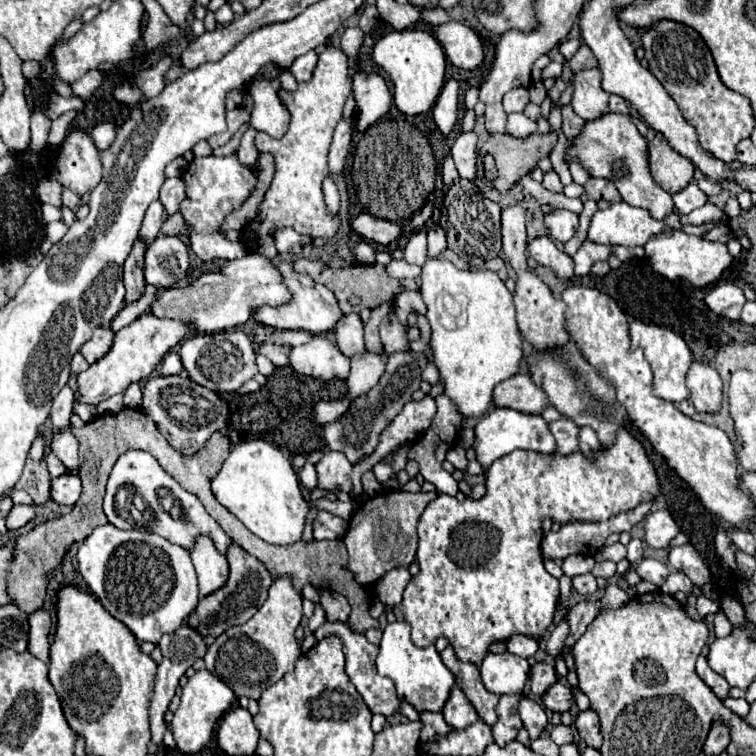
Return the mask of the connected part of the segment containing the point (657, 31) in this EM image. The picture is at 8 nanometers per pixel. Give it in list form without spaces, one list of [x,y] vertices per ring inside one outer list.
[[[659,20],[651,28],[643,30],[643,48],[649,72],[663,84],[669,96],[677,102],[683,118],[697,130],[701,146],[723,162],[733,162],[737,156],[735,146],[739,140],[749,138],[753,130],[753,112],[745,96],[729,90],[721,82],[703,38],[685,24]]]

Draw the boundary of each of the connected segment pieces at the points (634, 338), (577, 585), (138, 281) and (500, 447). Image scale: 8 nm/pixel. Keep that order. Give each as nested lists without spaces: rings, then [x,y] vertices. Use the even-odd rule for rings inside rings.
[[[633,320],[629,324],[629,332],[631,332],[631,348],[641,348],[647,362],[651,364],[651,370],[655,374],[655,382],[653,382],[655,394],[673,404],[689,398],[689,390],[685,386],[685,376],[689,372],[689,364],[693,364],[693,356],[691,356],[689,346],[685,344],[685,340],[669,328],[663,328],[657,324],[647,324],[641,320]]]
[[[581,574],[581,576],[575,576],[573,578],[573,588],[583,594],[583,596],[589,596],[597,590],[597,582],[595,582],[595,576],[593,574]]]
[[[137,238],[133,244],[133,250],[129,254],[129,258],[125,260],[125,274],[123,274],[123,282],[125,282],[125,302],[133,302],[137,300],[143,290],[145,290],[145,274],[143,274],[143,256],[145,256],[147,244],[145,240]]]
[[[495,408],[493,412],[479,418],[475,426],[475,444],[479,464],[487,470],[493,460],[507,456],[509,452],[523,448],[523,450],[537,450],[537,452],[553,452],[555,450],[555,438],[549,432],[547,422],[539,414],[525,414],[511,408]]]

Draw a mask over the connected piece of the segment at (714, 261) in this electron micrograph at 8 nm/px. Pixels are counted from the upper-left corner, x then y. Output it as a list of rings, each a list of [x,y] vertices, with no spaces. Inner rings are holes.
[[[675,232],[673,236],[663,236],[663,238],[651,238],[645,244],[645,256],[655,272],[663,274],[669,280],[685,278],[695,288],[703,288],[707,284],[717,282],[721,274],[735,264],[735,258],[729,254],[723,242],[711,242],[699,236],[689,236],[685,232]]]

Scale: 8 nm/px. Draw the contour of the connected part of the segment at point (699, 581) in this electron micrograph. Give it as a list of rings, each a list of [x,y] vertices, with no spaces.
[[[691,544],[675,546],[669,550],[669,564],[679,570],[697,586],[702,587],[711,580],[711,572],[703,558],[697,554],[697,550]]]

